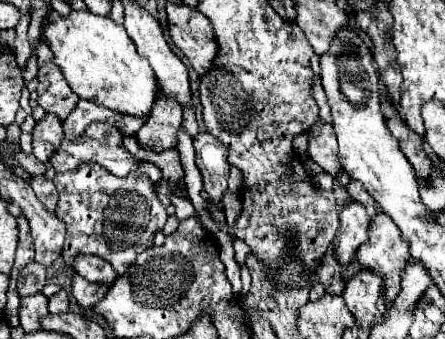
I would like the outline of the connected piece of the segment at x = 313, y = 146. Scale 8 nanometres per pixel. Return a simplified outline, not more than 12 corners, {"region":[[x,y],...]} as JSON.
{"region":[[319,119],[307,153],[329,175],[341,171],[333,125]]}

